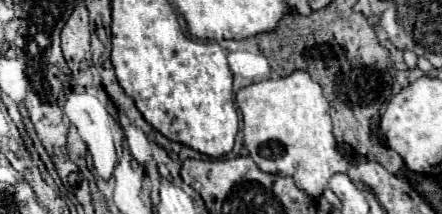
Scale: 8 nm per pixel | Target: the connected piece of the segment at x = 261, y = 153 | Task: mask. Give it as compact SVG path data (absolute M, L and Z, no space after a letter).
M294 70L290 76L264 80L242 88L236 104L244 120L244 146L262 172L292 176L298 188L318 198L328 186L334 172L348 172L348 160L336 146L330 122L330 104L322 94L322 86L306 72Z

